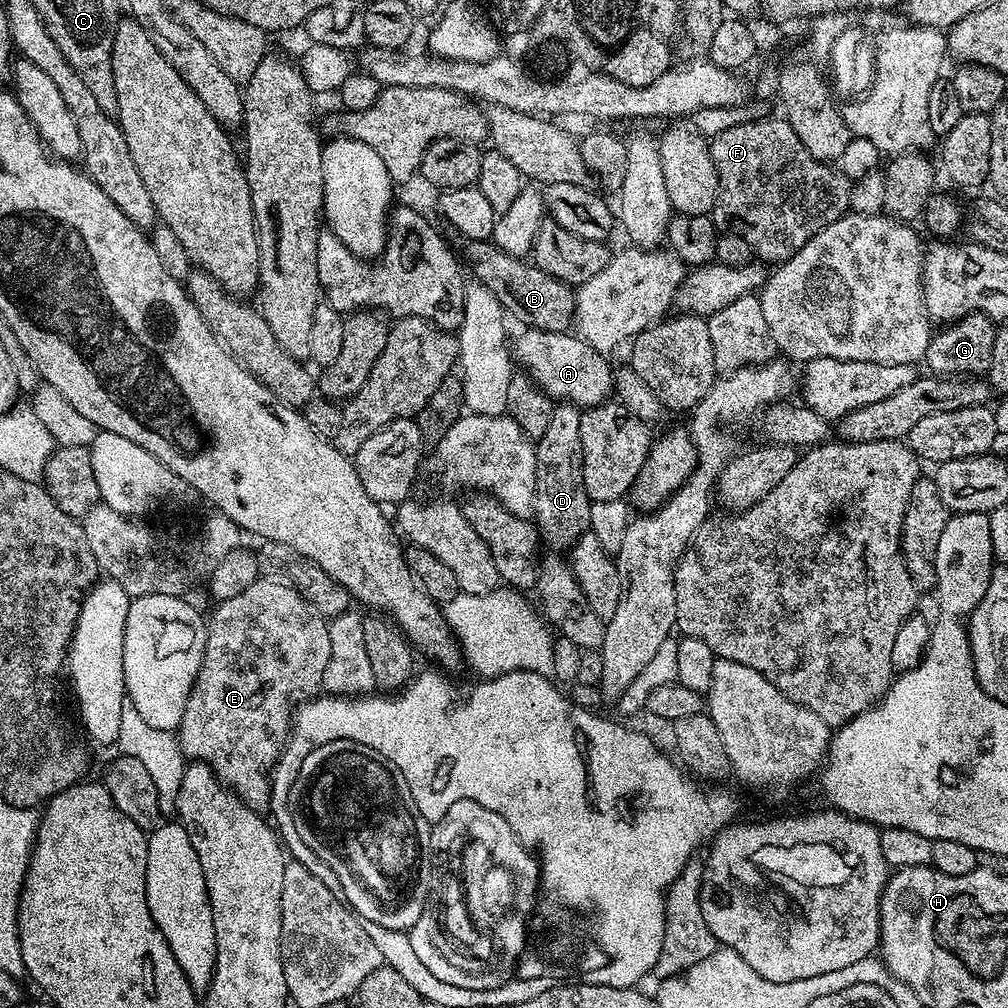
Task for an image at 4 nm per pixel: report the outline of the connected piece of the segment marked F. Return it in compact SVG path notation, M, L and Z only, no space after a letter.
M783 118L730 126L730 130L722 130L722 134L711 137L710 147L714 170L718 170L718 194L710 213L712 222L746 238L752 247L753 257L761 261L788 260L795 252L802 250L802 246L806 246L814 234L826 230L830 222L842 218L849 211L853 181L848 180L846 174L842 174L839 167L829 161L815 160L810 150L798 142L798 134L794 134L794 130Z

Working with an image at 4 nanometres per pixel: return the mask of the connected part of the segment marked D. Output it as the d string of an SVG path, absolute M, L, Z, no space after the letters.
M560 402L555 405L550 414L550 422L546 425L546 434L542 434L535 441L536 446L536 497L534 498L534 523L539 536L544 544L552 552L564 552L567 553L571 549L572 545L576 543L576 539L579 536L583 536L585 532L590 529L590 506L592 501L589 500L586 494L586 486L582 482L582 418L580 417L581 409L577 408L575 404L570 404L567 402Z

